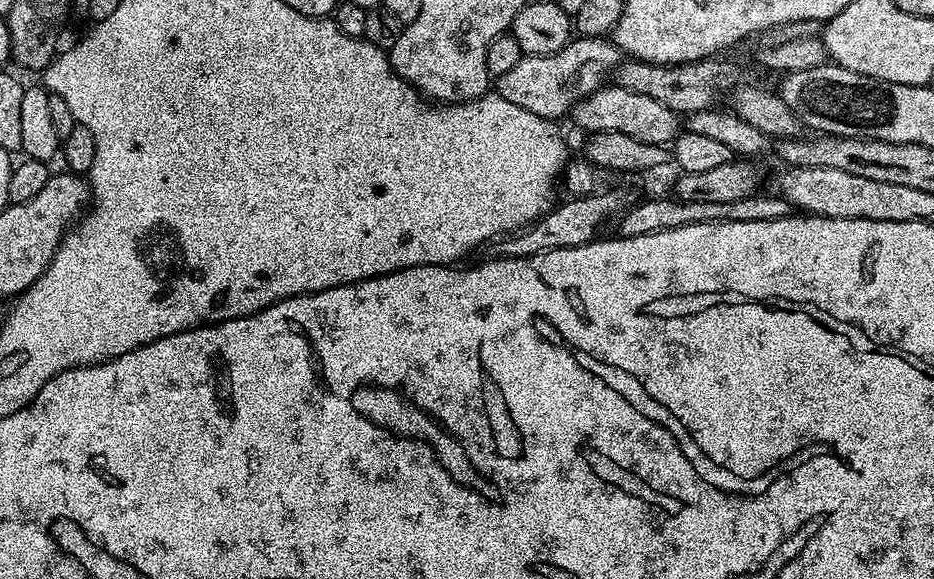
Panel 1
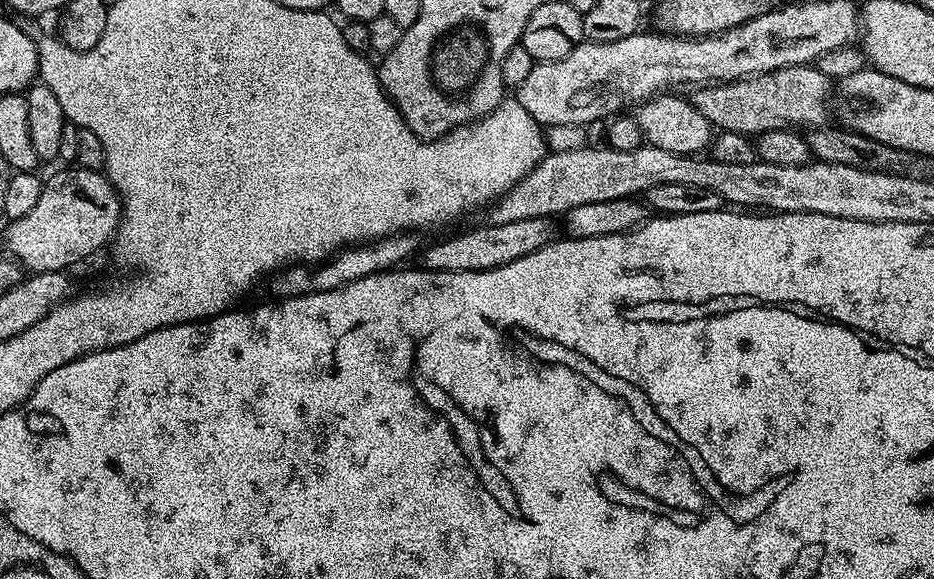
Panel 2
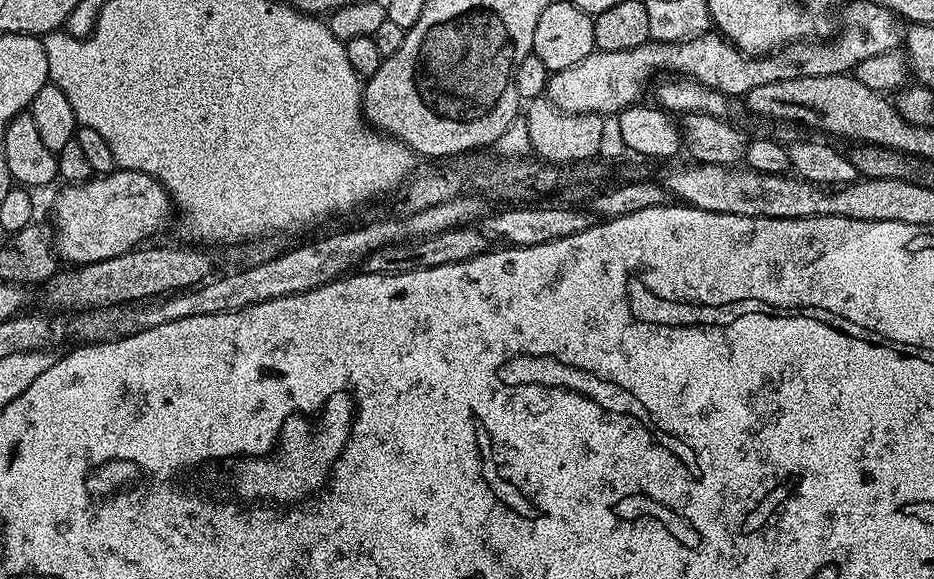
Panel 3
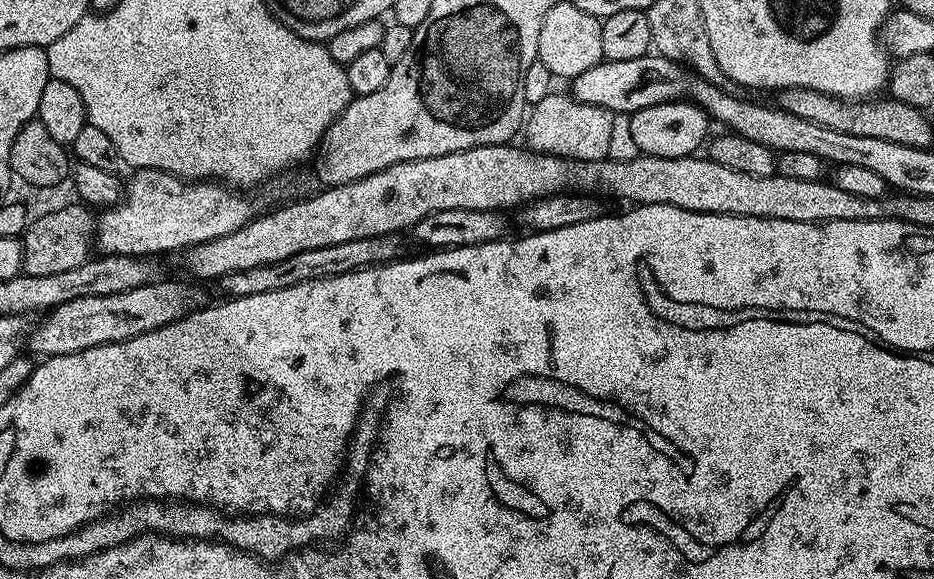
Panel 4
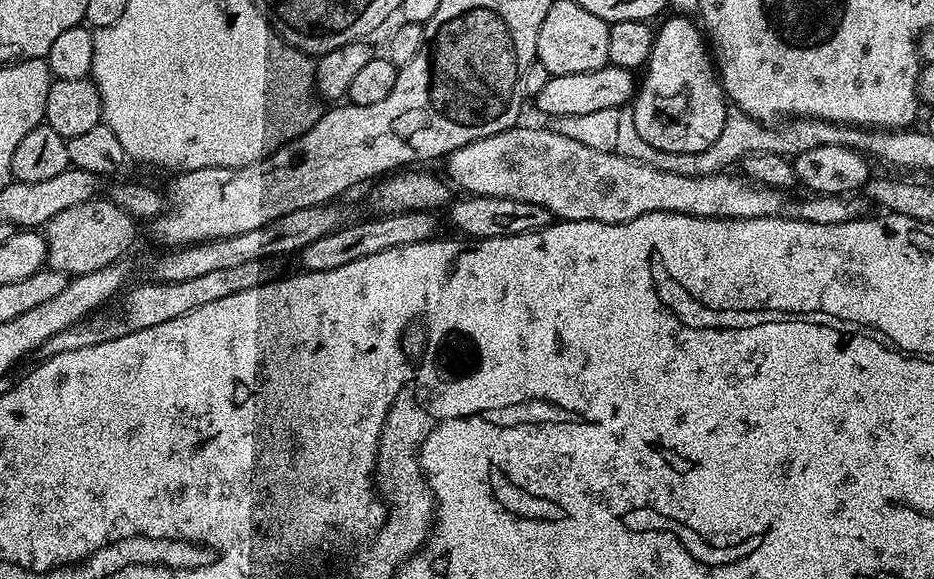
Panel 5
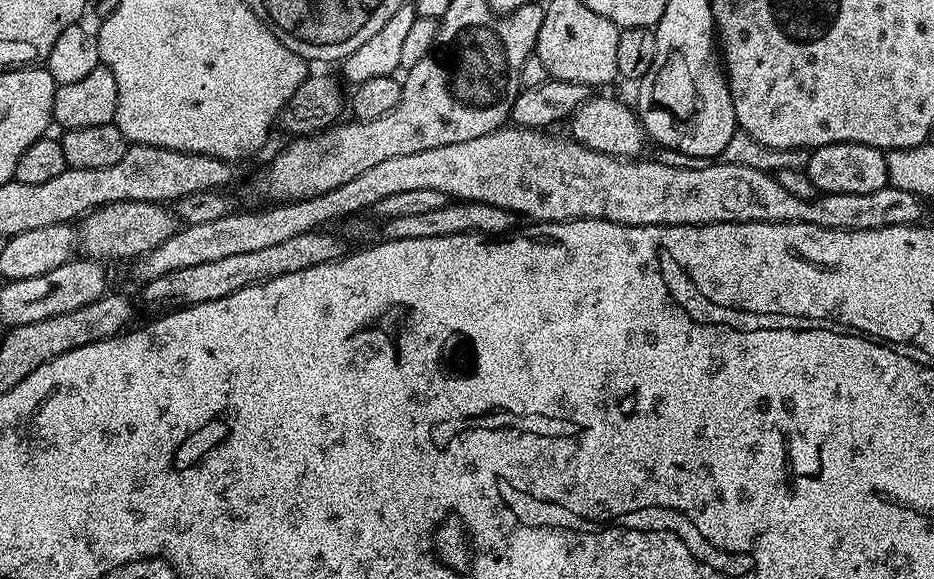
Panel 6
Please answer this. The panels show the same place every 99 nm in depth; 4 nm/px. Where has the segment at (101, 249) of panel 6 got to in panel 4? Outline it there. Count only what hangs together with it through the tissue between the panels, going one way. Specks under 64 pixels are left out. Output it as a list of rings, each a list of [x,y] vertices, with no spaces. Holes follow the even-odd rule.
[[[83,203],[68,204],[65,208],[56,208],[53,212],[44,212],[29,223],[22,237],[24,249],[23,275],[41,276],[58,274],[61,270],[74,270],[82,262],[90,259],[94,252],[94,233],[97,217],[93,209]]]

